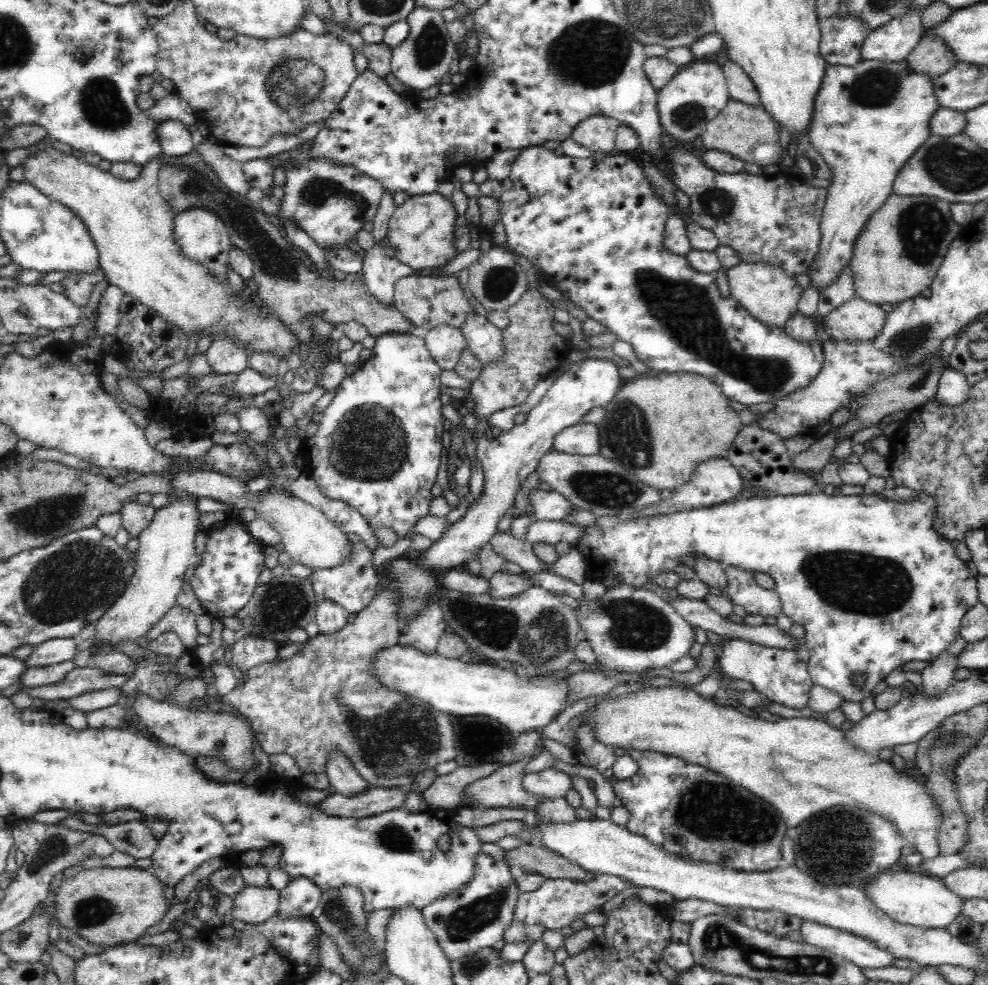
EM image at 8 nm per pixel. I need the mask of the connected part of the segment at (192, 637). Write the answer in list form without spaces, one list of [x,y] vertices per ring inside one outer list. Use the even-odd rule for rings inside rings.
[[[174,605],[162,620],[152,630],[148,631],[146,641],[154,640],[159,634],[173,630],[184,643],[184,646],[197,647],[196,636],[196,617],[188,608]]]

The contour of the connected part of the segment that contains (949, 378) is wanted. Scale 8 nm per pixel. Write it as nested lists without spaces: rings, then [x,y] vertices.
[[[947,369],[941,373],[936,394],[932,398],[928,398],[926,403],[957,407],[967,402],[970,389],[971,386],[962,373]]]

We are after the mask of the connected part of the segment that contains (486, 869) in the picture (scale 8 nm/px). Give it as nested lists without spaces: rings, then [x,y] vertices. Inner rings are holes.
[[[482,853],[477,858],[473,879],[459,893],[435,900],[421,910],[424,924],[436,935],[438,945],[451,962],[470,957],[479,950],[491,948],[492,944],[501,940],[504,930],[512,922],[518,892],[516,881],[510,875],[509,865]]]

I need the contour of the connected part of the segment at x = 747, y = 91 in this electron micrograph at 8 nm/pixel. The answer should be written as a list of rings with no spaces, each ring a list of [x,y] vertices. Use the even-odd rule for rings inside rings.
[[[728,61],[724,64],[723,71],[730,99],[750,106],[762,107],[754,81],[740,65]]]

